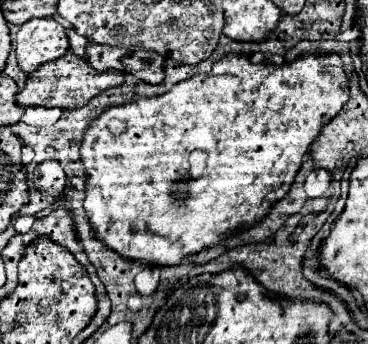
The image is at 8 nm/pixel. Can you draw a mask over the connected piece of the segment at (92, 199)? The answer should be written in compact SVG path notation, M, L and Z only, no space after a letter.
M230 54L222 60L218 60L208 76L194 76L190 80L178 82L170 92L154 98L140 98L138 102L130 102L124 106L112 106L104 110L84 132L84 142L80 146L80 160L86 168L86 198L84 198L84 210L88 214L88 222L96 234L96 238L116 254L128 260L138 260L148 266L178 266L186 256L198 254L206 248L212 248L220 244L224 238L234 234L240 228L246 228L248 224L260 222L268 216L274 202L282 200L292 182L296 172L302 166L302 158L308 152L310 144L320 134L322 126L332 120L342 106L348 102L348 76L342 68L342 58L338 54L328 56L302 56L294 60L292 64L282 66L266 66L252 64L250 58Z

